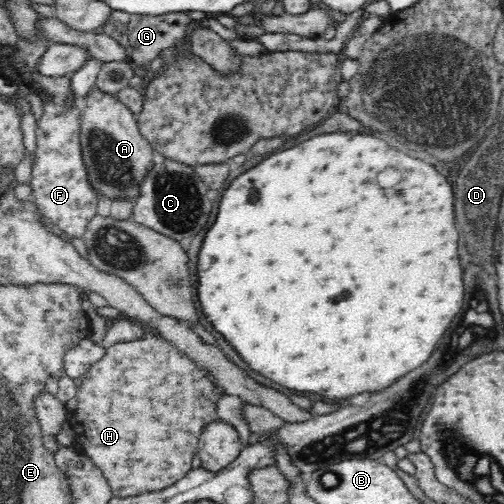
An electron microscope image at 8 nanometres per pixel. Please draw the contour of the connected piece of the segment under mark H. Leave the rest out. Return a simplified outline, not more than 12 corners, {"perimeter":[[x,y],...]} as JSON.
{"perimeter":[[144,330],[87,368],[68,424],[114,497],[192,467],[226,391]]}

